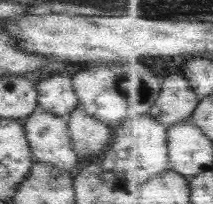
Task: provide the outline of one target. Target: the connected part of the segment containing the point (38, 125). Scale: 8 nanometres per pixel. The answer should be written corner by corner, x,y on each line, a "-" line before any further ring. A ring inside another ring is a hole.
36,109
23,120
34,162
52,164
72,174
81,158
72,149
67,117

